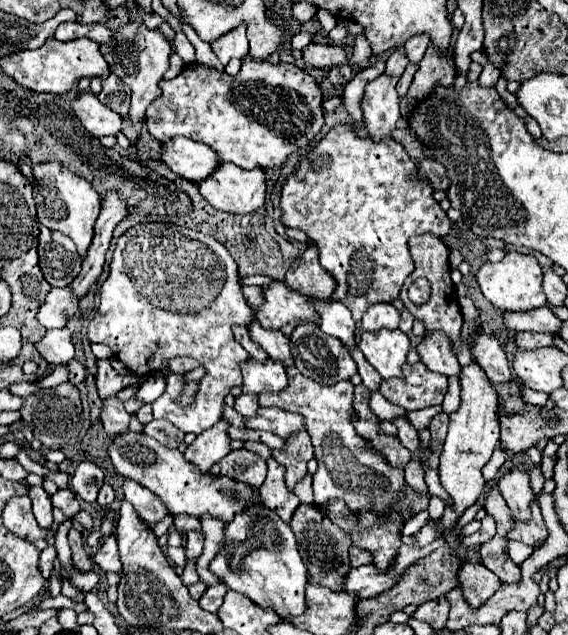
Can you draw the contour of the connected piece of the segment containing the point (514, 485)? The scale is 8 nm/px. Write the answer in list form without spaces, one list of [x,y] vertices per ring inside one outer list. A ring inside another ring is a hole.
[[[511,470],[509,474],[501,476],[499,480],[499,490],[511,508],[515,520],[519,522],[529,522],[531,518],[531,502],[535,500],[533,488],[529,484],[529,474],[521,470]]]

